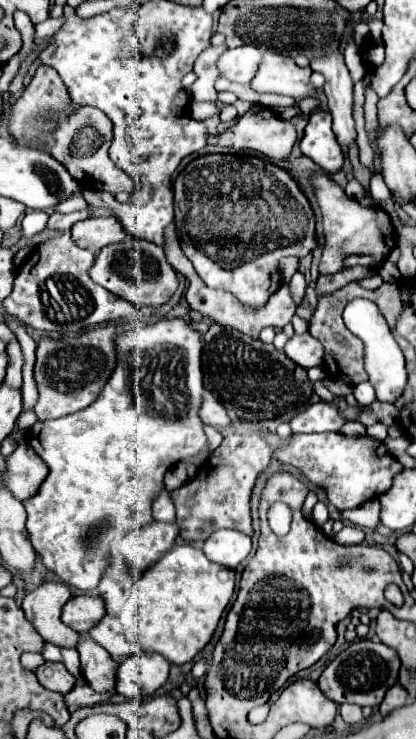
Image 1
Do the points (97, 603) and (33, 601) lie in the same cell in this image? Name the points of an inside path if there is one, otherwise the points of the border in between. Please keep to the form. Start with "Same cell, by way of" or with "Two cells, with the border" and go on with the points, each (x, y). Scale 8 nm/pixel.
Two cells, with the border (73, 596), (64, 605), (61, 618), (68, 627), (81, 634)

